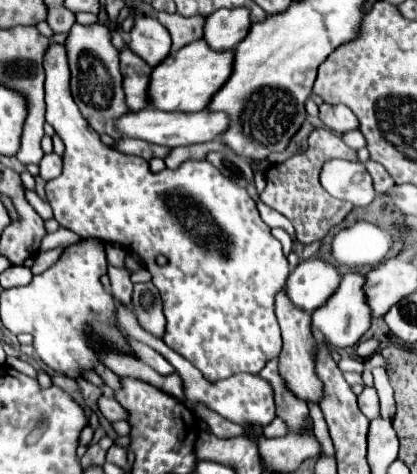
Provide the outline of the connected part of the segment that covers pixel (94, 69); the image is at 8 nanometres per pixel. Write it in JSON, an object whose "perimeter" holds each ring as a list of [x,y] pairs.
{"perimeter":[[[75,23],[65,41],[69,69],[71,69],[71,93],[81,111],[81,115],[89,121],[89,125],[97,133],[107,133],[115,139],[121,139],[121,133],[115,129],[113,119],[125,115],[127,105],[121,89],[121,73],[119,73],[119,51],[111,43],[111,31],[101,23],[81,25]]]}

